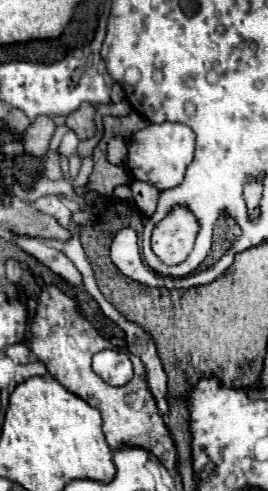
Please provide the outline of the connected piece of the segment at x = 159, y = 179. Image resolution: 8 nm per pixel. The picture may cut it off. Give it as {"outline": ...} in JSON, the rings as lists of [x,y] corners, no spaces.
{"outline":[[[150,123],[148,127],[134,133],[132,141],[128,145],[126,167],[134,175],[134,179],[146,181],[154,185],[158,191],[172,189],[180,185],[184,179],[186,167],[194,159],[194,145],[196,135],[194,131],[184,123]]]}

